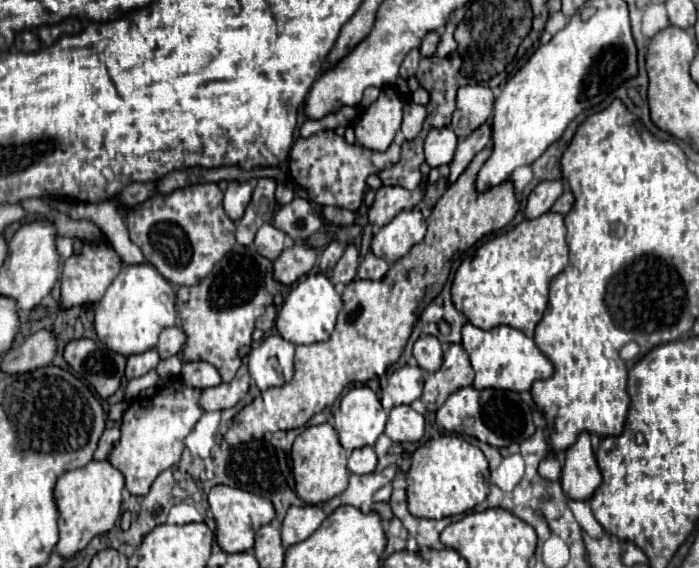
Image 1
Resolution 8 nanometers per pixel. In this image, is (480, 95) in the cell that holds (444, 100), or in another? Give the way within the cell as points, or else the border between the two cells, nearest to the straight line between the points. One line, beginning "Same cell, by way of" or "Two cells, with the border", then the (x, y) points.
Two cells, with the border (449, 127), (455, 110), (455, 97), (457, 96), (457, 91), (459, 90), (459, 88)

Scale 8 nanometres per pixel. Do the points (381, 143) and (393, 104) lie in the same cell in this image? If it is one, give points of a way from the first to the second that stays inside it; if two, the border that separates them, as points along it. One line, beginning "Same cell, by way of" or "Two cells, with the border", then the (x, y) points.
Same cell, by way of (396, 121)

